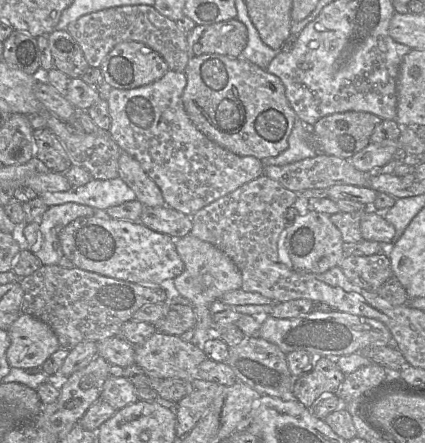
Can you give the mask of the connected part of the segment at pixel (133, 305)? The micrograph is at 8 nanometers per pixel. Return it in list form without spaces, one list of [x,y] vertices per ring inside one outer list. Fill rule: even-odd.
[[[59,264],[42,265],[29,276],[19,278],[23,290],[21,313],[30,314],[47,323],[56,334],[60,347],[70,351],[83,341],[100,342],[119,336],[122,325],[144,305],[164,303],[167,292],[159,285],[141,285],[106,277],[77,267],[66,269]]]

